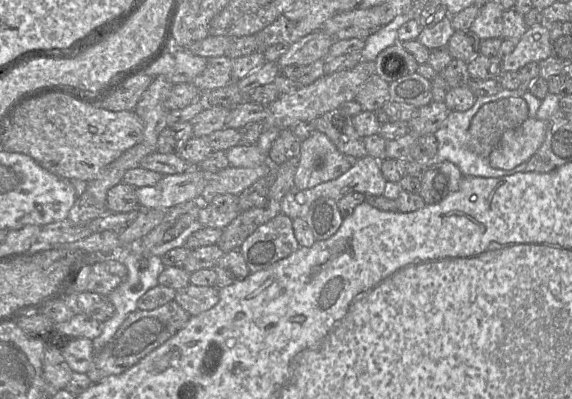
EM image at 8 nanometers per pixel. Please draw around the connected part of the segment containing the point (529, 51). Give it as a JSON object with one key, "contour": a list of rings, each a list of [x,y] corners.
{"contour":[[[549,26],[528,27],[515,49],[501,64],[501,72],[519,71],[532,62],[541,62],[551,56]]]}

